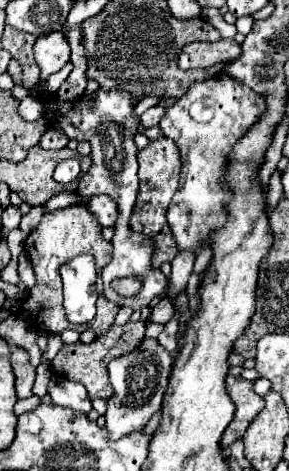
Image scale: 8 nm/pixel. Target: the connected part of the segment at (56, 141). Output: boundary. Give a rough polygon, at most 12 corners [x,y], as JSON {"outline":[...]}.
{"outline":[[46,131],[40,139],[44,149],[64,149],[68,143],[62,131]]}

